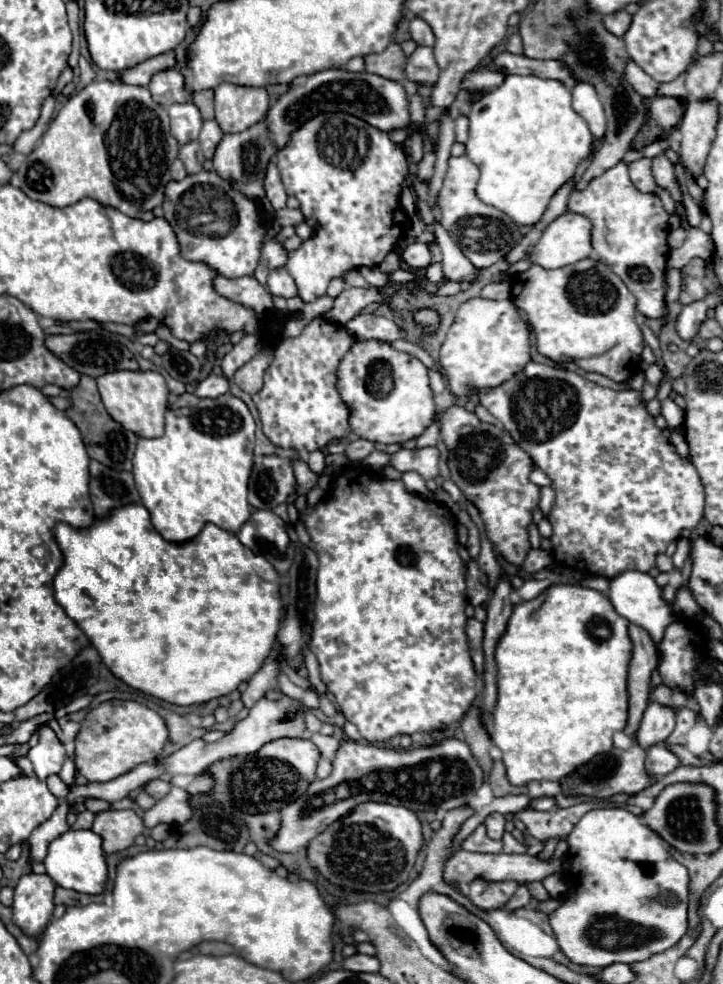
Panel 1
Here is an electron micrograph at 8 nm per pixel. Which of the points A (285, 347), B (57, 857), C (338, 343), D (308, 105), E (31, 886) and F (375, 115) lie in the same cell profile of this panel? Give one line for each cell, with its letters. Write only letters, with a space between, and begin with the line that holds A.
A C
B
D F
E

